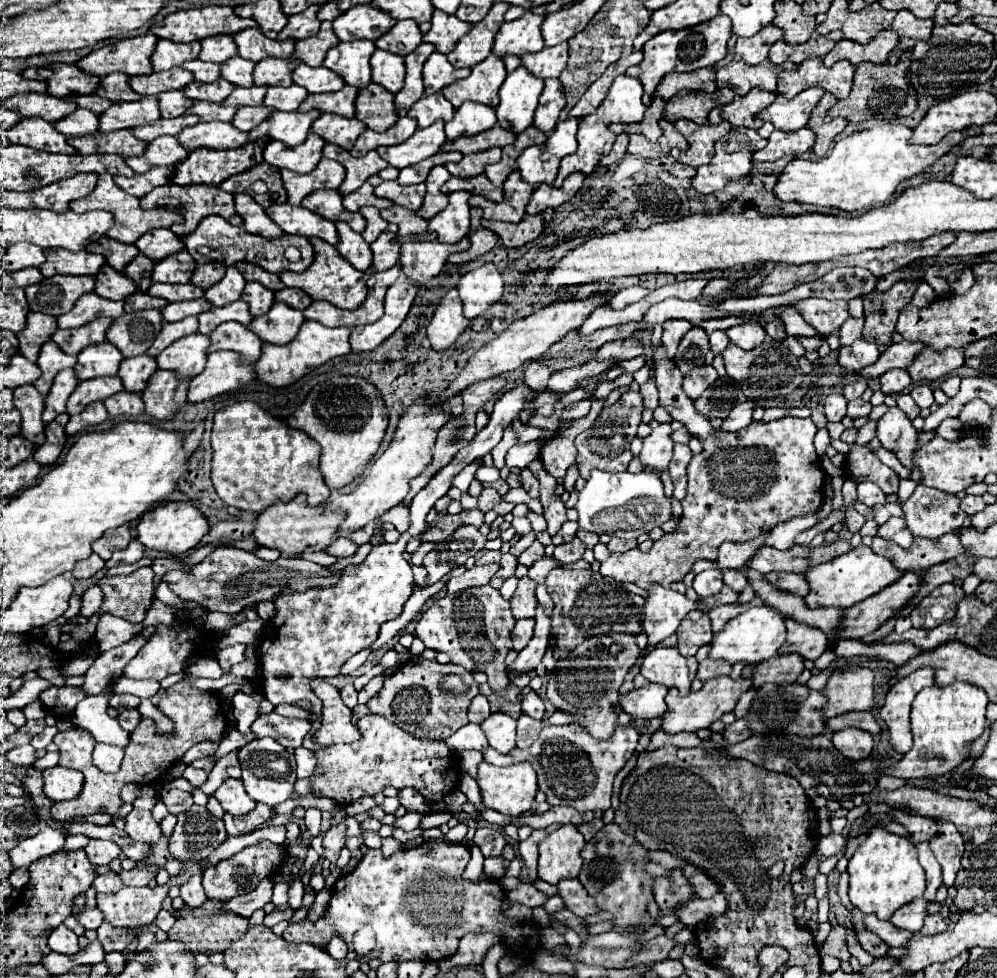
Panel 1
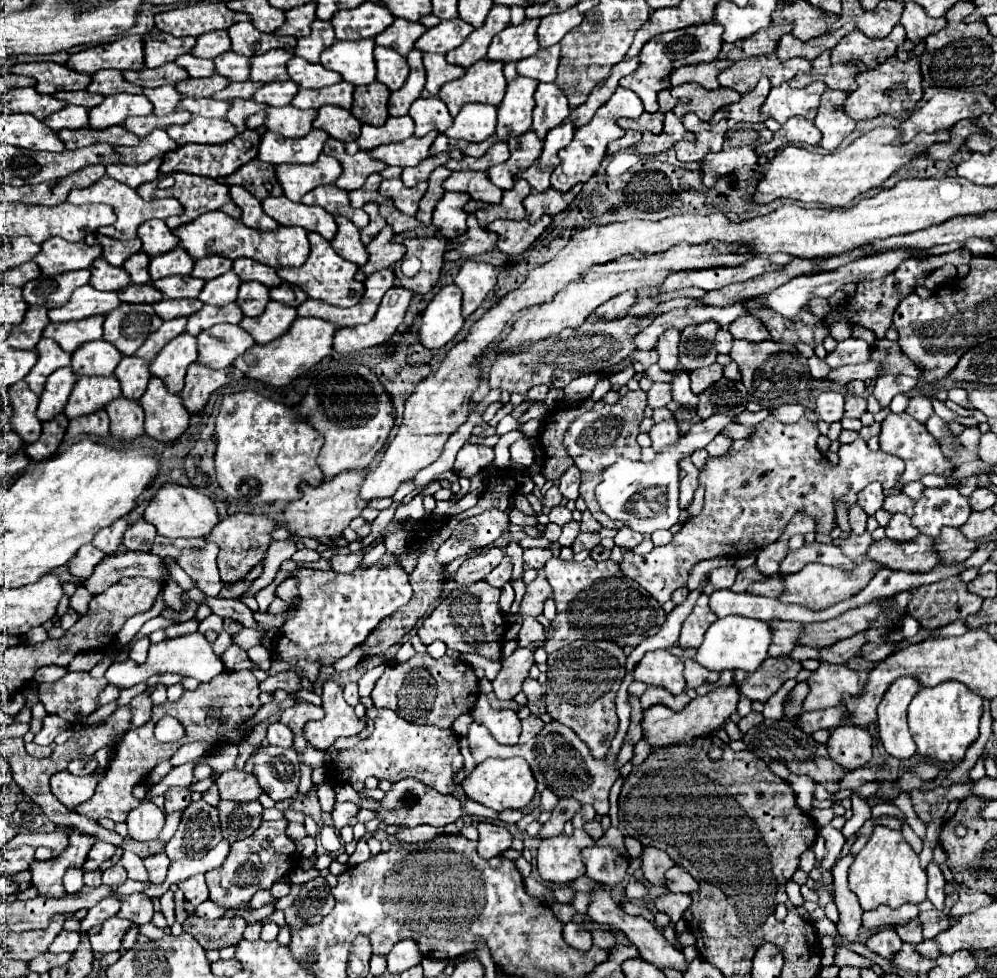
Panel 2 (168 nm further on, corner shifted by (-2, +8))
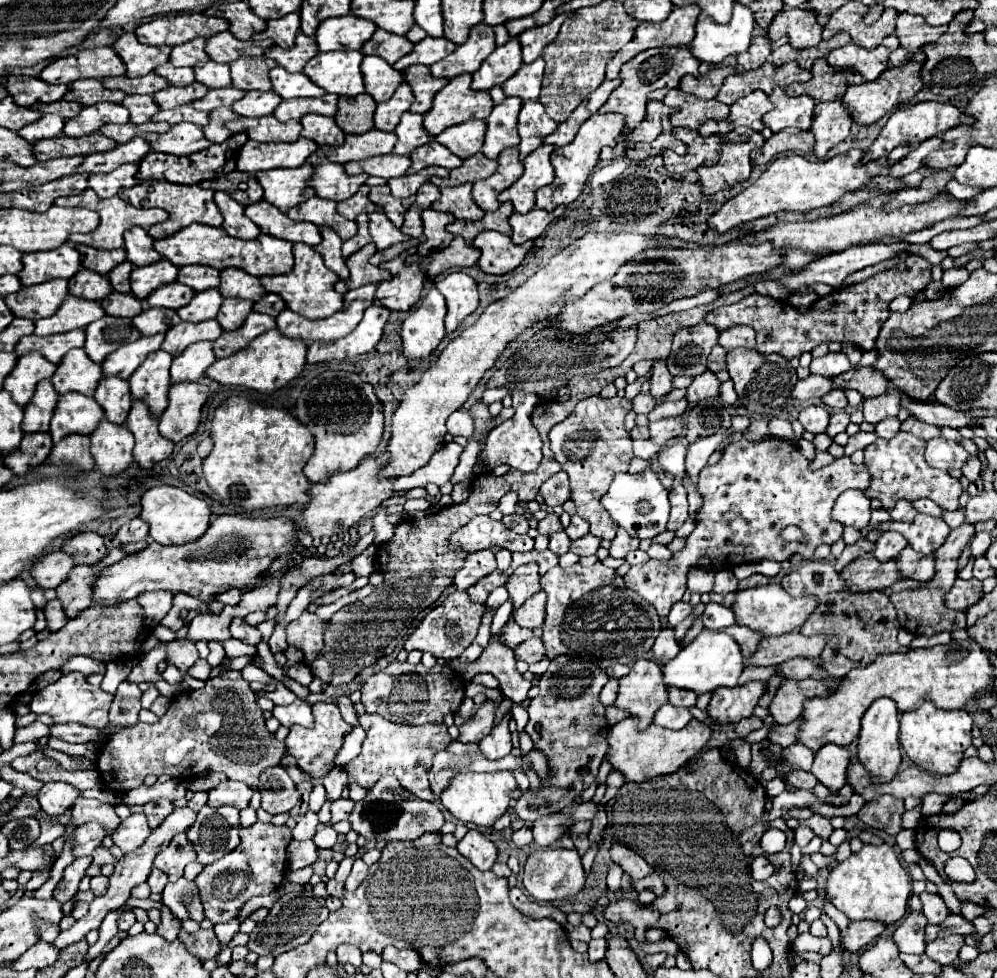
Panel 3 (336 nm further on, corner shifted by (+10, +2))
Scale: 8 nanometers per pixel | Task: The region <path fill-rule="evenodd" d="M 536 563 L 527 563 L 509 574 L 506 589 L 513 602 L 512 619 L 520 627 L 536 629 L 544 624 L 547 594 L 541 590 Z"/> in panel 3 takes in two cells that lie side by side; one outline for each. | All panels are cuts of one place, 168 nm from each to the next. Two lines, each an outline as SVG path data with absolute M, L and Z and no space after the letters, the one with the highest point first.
M527 563L527 565L521 565L509 574L506 589L514 608L520 607L520 604L524 604L528 597L541 591L541 576L538 571L536 563Z
M544 590L537 591L536 594L528 597L524 604L520 604L520 607L514 608L512 619L520 627L527 629L534 630L541 627L544 624L546 602L547 594Z

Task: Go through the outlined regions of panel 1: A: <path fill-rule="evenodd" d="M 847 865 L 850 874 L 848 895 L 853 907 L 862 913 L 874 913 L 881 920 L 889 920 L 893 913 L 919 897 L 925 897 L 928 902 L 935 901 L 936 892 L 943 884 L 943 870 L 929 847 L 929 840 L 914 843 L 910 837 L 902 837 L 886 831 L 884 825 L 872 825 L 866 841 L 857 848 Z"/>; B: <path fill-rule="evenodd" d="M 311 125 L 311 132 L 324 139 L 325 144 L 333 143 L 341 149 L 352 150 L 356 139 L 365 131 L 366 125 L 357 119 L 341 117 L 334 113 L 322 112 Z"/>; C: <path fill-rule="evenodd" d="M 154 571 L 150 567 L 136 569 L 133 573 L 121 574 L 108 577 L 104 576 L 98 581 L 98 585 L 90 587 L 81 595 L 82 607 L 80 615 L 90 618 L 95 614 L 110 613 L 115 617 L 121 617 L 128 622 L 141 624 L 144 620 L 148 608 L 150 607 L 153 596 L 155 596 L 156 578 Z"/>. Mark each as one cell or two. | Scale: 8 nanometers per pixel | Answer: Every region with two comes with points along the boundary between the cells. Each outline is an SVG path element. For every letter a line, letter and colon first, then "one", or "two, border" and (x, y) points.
A: two, border (915, 844), (918, 861), (925, 876), (924, 895)
B: one
C: two, border (96, 586), (103, 593), (100, 613)

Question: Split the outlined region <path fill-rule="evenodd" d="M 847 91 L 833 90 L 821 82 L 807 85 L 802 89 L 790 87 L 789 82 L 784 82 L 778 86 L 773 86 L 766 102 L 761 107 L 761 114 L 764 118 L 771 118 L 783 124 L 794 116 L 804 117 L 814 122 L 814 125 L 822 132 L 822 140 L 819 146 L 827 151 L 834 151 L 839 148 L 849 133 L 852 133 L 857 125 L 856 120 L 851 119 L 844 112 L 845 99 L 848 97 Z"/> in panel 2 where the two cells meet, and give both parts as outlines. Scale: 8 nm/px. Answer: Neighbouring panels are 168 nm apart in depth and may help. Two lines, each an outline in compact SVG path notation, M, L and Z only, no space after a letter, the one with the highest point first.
M789 82L773 86L766 102L761 107L764 118L771 118L783 124L794 116L813 121L820 105L821 96L827 85L821 82L807 85L802 89L790 87Z
M827 88L821 96L813 122L822 132L819 146L826 152L839 148L840 143L854 131L857 125L856 120L851 119L844 112L844 103L848 95L847 91Z

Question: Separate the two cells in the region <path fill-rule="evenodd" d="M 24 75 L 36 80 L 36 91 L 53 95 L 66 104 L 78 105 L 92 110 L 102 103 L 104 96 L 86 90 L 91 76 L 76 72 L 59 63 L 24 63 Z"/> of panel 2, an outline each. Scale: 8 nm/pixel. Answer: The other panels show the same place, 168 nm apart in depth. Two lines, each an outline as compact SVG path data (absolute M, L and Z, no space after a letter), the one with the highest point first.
M24 63L24 75L36 80L36 91L54 95L59 91L86 90L91 76L59 63Z
M59 91L54 94L55 99L64 100L66 104L78 105L85 109L92 110L102 103L104 96L98 93L89 93L88 91Z

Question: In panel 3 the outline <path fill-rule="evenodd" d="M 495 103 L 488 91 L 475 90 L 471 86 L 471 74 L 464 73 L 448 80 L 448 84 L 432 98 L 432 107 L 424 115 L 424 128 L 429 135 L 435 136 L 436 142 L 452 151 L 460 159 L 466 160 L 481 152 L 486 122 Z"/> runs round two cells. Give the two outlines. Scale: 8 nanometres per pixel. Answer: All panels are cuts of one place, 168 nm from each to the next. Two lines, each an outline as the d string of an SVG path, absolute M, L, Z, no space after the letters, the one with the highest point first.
M464 73L448 80L448 84L438 91L438 94L432 98L432 107L424 115L424 128L429 135L436 136L448 127L470 119L485 120L490 116L495 103L488 91L475 90L471 86L471 74Z
M470 119L444 129L440 134L436 134L435 140L460 159L466 160L481 152L486 126L485 120Z

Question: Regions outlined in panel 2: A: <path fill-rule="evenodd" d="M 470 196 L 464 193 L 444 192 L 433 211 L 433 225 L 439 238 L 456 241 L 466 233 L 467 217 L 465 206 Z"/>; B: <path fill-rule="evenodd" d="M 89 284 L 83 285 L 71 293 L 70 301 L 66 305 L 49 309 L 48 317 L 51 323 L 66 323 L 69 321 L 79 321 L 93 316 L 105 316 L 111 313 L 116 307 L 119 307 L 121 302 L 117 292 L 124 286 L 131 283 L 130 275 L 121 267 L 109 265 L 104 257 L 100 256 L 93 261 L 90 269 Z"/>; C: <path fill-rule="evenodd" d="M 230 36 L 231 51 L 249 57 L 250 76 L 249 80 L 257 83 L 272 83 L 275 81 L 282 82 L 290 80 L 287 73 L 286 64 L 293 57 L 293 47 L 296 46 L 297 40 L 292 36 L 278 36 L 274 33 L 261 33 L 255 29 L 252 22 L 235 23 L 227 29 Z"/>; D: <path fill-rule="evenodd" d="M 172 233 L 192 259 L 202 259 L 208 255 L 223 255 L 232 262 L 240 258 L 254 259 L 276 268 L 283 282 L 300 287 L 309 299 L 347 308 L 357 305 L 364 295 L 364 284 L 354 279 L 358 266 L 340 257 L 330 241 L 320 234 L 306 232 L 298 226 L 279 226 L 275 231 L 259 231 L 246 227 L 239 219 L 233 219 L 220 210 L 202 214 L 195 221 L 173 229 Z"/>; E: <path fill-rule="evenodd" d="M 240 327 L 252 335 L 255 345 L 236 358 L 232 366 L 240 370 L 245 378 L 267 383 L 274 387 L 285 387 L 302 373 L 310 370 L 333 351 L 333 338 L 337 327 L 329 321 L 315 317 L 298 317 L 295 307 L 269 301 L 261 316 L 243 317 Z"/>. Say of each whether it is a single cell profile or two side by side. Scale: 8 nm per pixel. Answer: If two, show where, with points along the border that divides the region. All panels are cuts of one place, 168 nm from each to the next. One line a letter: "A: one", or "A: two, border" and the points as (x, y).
A: one
B: two, border (89, 285), (99, 290), (114, 290), (116, 292)
C: two, border (291, 51), (287, 48), (276, 47), (249, 57)
D: two, border (307, 232), (306, 236), (310, 248), (305, 261), (300, 266), (279, 267), (277, 269)
E: two, border (297, 316), (282, 334), (263, 344), (255, 344)

